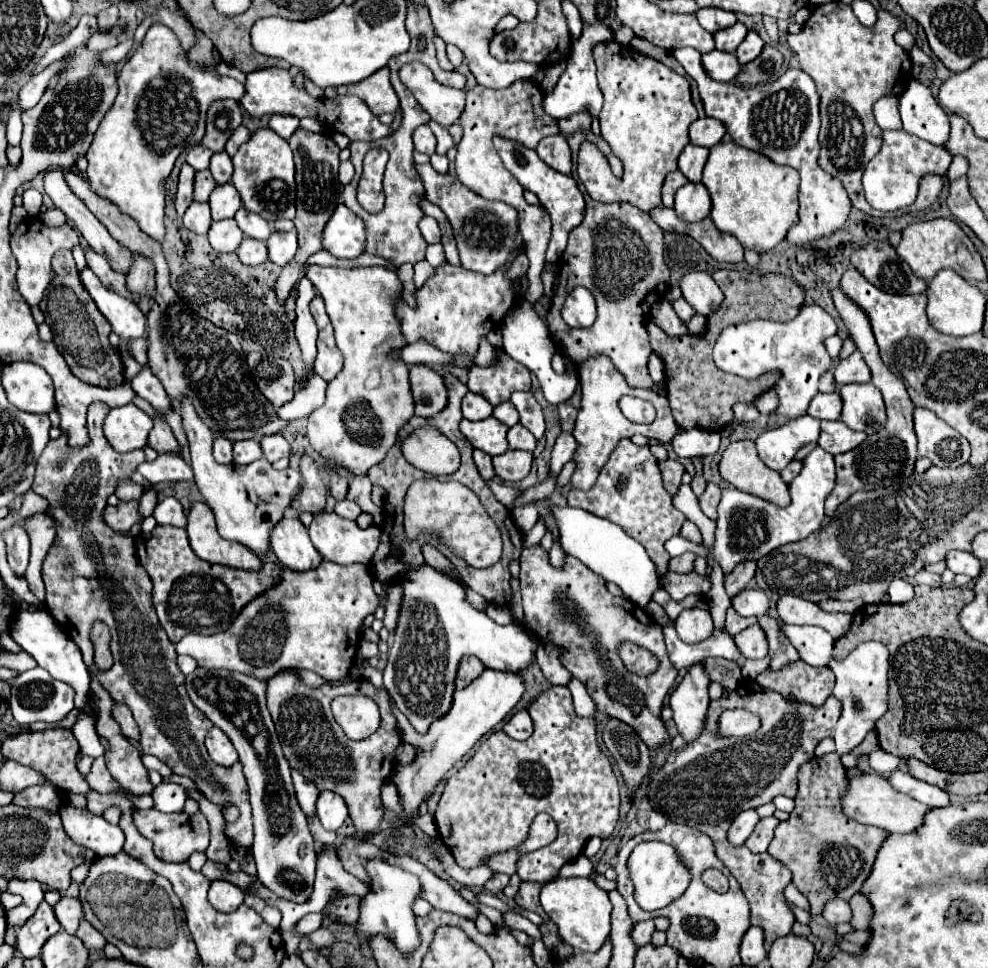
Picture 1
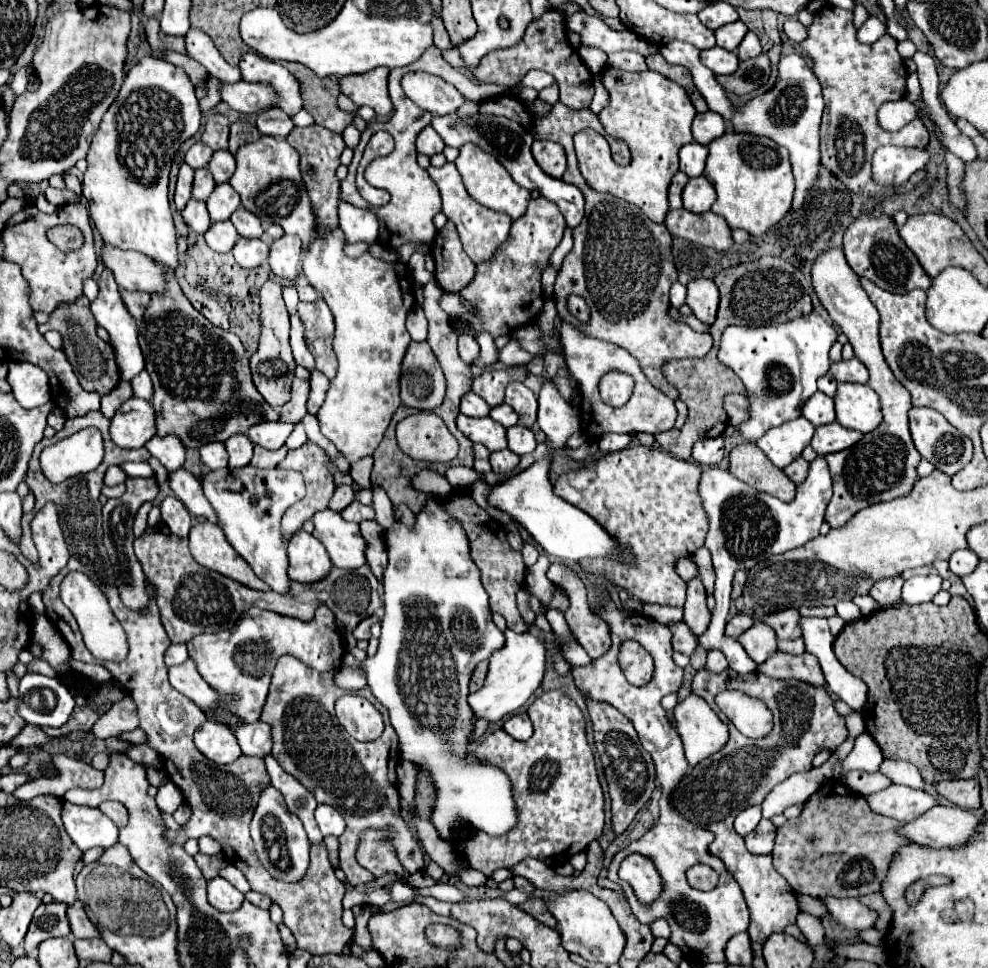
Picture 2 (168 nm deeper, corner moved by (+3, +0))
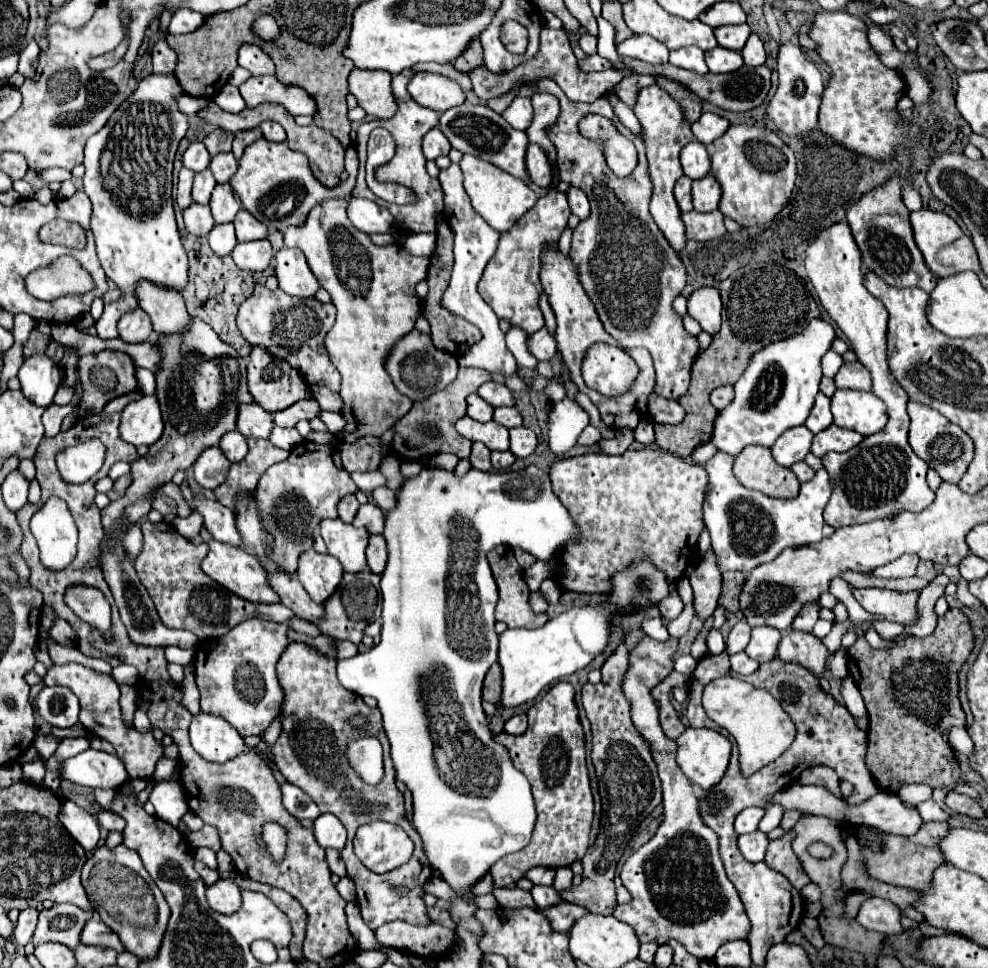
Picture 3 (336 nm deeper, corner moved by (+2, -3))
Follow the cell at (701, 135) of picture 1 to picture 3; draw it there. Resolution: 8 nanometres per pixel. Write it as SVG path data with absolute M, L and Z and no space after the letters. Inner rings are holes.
M704 112L694 124L692 124L692 132L694 132L694 136L696 136L696 140L698 142L702 142L702 144L712 144L716 138L720 138L724 132L726 132L726 128L730 126L730 122L726 120L726 118L722 118L722 116L718 116L718 114L714 114L714 112Z

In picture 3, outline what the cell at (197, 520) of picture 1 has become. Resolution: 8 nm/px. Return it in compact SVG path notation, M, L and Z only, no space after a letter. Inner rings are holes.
M210 540L208 546L210 546L210 552L202 562L202 570L212 580L216 580L220 586L230 590L232 594L236 594L240 598L246 598L248 602L260 602L260 604L276 604L276 602L280 602L278 594L268 584L268 572L264 570L264 566L260 564L260 560L256 556L246 554L244 548L218 544L214 540Z

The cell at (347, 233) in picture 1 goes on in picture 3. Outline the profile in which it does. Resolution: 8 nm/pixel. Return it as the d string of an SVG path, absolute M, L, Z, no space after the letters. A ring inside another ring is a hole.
M350 198L348 218L354 222L354 226L358 226L358 230L366 234L390 232L394 226L394 218L386 208L364 198Z

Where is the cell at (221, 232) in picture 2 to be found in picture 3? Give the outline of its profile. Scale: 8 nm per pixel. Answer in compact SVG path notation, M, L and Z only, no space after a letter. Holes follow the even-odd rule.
M216 224L208 234L208 244L218 256L226 256L238 244L232 224Z

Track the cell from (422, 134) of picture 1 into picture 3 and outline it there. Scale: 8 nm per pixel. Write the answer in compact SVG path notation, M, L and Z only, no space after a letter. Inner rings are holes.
M432 128L432 130L424 136L422 150L424 150L426 160L436 160L438 156L448 156L450 148L452 148L450 142L444 138L444 134L442 134L438 128Z

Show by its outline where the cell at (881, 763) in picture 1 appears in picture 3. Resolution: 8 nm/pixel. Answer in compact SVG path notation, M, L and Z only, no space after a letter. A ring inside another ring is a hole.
M928 800L922 806L918 806L918 812L922 814L924 824L926 822L948 822L950 820L950 814L946 814L934 800Z

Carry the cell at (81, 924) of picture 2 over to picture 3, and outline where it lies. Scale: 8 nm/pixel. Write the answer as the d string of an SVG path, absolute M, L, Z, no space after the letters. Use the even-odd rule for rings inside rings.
M94 914L94 918L86 924L86 930L82 930L82 944L88 946L102 946L102 948L112 948L116 952L124 952L126 948L122 946L118 934L110 930L100 918Z

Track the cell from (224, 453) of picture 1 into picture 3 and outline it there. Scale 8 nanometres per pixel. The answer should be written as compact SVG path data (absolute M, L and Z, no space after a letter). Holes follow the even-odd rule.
M208 448L204 450L204 454L198 456L198 460L194 462L194 476L196 476L196 482L202 486L202 488L208 488L208 490L214 490L216 486L220 486L226 476L228 476L228 466L230 462L226 460L226 456L222 454L222 450L216 448Z

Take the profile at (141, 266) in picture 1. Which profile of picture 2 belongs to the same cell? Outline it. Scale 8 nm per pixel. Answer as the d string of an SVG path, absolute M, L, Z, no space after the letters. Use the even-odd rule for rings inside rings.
M119 289L121 291L121 297L123 297L123 303L125 307L129 309L129 313L139 321L149 305L149 293L145 291L127 291L127 289Z

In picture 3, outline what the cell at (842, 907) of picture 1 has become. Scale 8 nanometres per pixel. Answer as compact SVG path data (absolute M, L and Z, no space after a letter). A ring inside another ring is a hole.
M870 898L860 906L858 922L868 930L882 934L904 934L906 930L900 924L902 910L886 898Z

